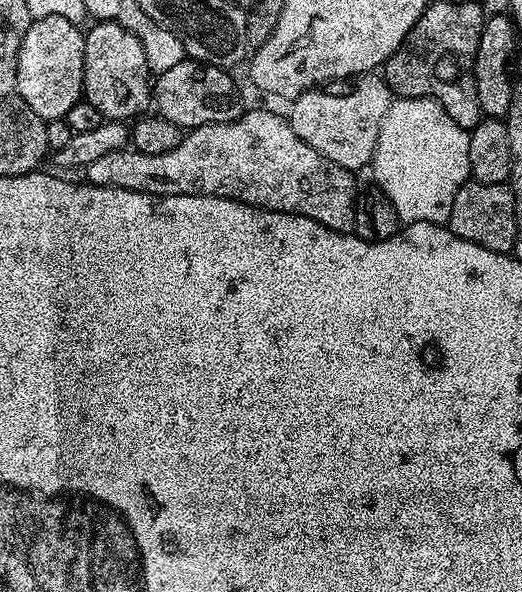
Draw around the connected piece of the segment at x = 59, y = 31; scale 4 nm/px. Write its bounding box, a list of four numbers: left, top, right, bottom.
[18,17,85,119]

